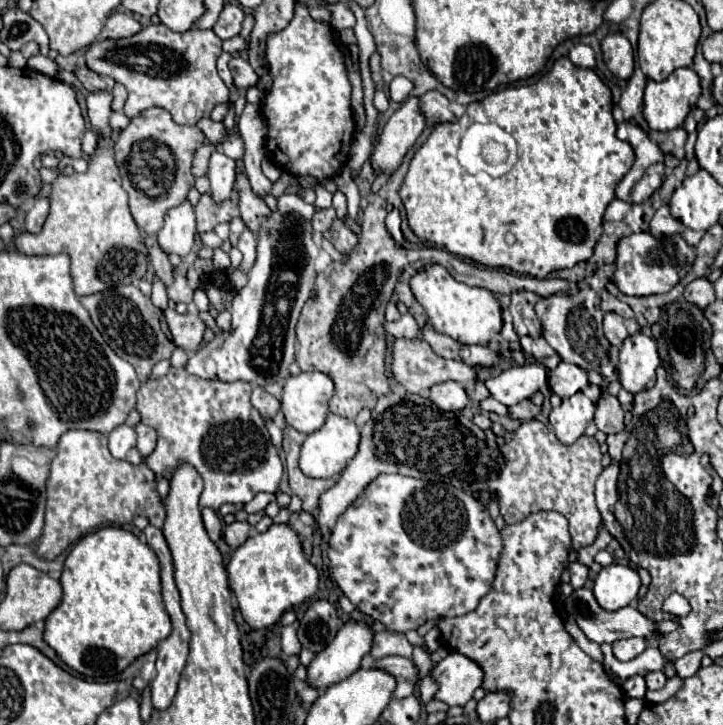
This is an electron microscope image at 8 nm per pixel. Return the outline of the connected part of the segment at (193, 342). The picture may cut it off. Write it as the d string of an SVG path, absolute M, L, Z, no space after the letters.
M173 308L163 310L169 330L173 334L173 342L187 352L193 352L199 348L203 334L207 330L207 324L199 318L197 313L179 314Z

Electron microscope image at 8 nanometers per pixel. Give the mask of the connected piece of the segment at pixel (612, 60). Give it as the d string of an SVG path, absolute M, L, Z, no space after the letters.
M607 34L605 40L601 42L601 50L603 50L603 60L607 64L607 68L627 80L633 74L633 48L629 44L629 40L623 34Z

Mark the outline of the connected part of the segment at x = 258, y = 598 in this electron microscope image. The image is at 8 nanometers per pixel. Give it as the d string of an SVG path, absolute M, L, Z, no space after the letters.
M273 524L267 532L249 536L227 564L229 588L237 598L243 620L251 628L273 626L283 612L301 604L317 592L317 570L301 554L301 542L293 528L287 524Z

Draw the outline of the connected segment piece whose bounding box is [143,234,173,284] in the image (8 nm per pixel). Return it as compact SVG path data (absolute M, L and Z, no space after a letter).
M145 234L145 236L143 236L143 244L145 244L147 250L149 250L149 260L151 260L151 266L155 268L157 276L161 278L163 284L169 284L171 278L173 278L173 276L171 276L173 268L171 268L171 262L169 262L167 254L161 250L157 238L151 236L151 234Z

